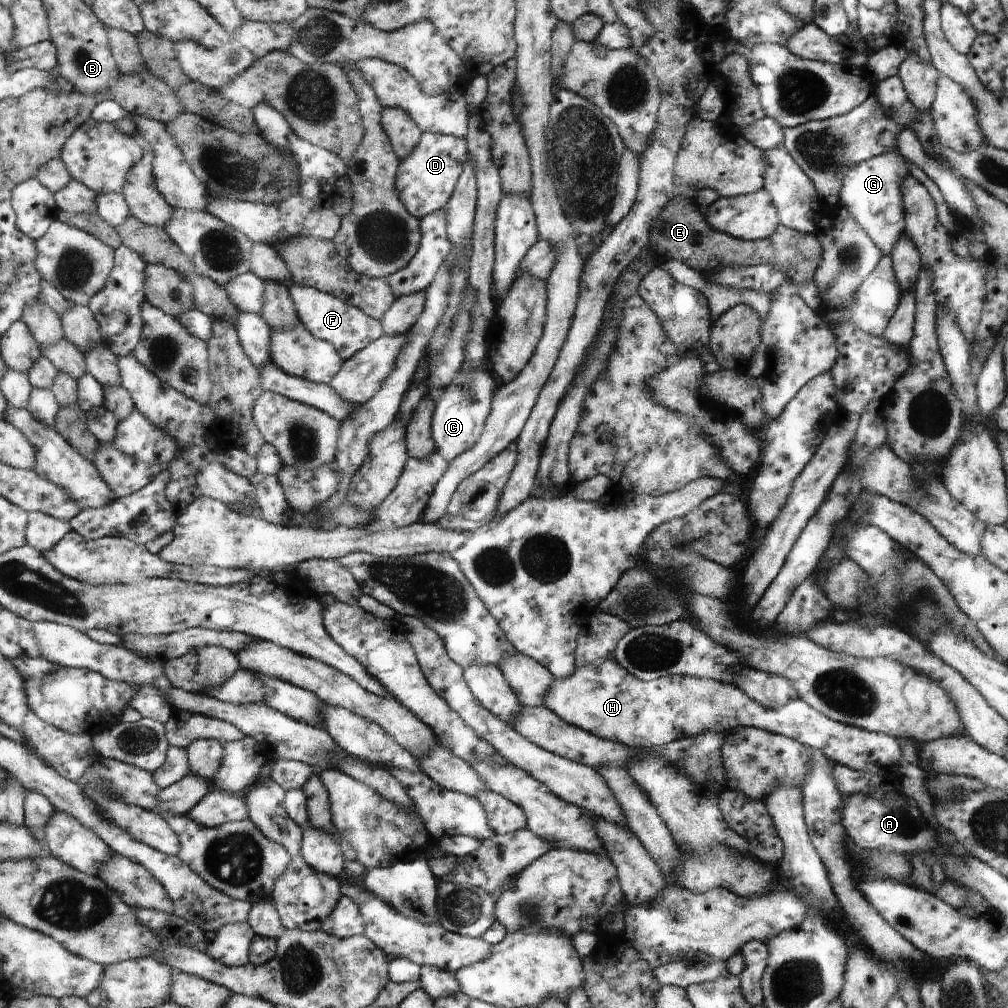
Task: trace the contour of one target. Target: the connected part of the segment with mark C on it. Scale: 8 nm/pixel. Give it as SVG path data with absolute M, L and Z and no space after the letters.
M461 370L454 380L437 392L436 412L433 413L433 438L437 443L437 451L452 462L460 457L466 450L470 450L481 438L485 430L485 422L492 412L492 396L496 388L496 382L490 374L482 370L466 372Z

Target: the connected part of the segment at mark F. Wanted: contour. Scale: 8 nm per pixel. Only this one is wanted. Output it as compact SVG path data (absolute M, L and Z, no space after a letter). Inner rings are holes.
M298 283L290 286L289 294L293 298L301 323L322 341L333 343L343 363L384 334L379 320L331 294Z

